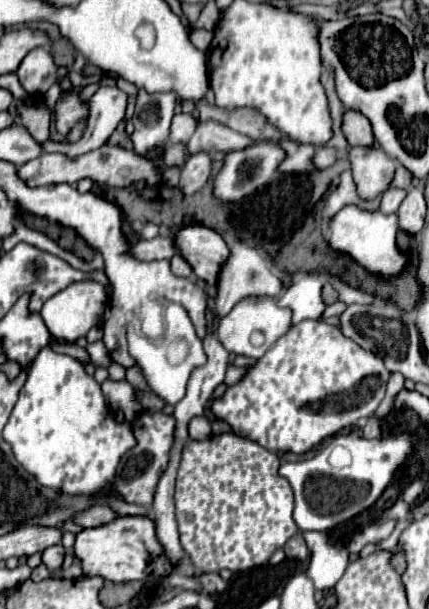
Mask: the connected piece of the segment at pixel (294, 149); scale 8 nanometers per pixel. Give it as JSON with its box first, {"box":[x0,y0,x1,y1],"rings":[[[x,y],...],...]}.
{"box":[277,140,315,172],"rings":[[[277,140],[279,148],[283,148],[287,152],[283,164],[279,164],[279,172],[315,172],[315,166],[311,164],[313,160],[313,154],[315,154],[315,148],[305,144],[295,144],[291,140]]]}

